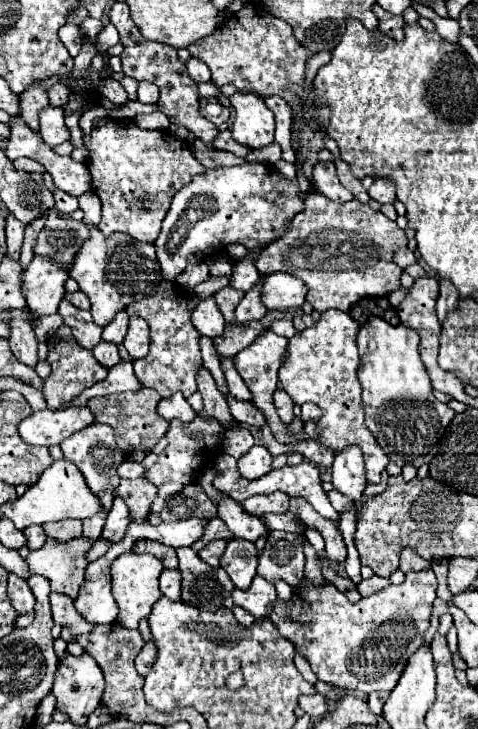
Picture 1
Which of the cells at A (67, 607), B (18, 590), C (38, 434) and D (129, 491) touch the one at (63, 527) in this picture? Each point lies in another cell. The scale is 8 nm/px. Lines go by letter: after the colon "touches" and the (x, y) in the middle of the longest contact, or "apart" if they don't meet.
A: apart
B: apart
C: apart
D: apart

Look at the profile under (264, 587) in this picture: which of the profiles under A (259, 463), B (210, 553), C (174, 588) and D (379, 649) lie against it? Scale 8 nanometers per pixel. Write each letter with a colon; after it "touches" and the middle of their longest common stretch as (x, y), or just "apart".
A: apart
B: apart
C: apart
D: touches (270, 607)

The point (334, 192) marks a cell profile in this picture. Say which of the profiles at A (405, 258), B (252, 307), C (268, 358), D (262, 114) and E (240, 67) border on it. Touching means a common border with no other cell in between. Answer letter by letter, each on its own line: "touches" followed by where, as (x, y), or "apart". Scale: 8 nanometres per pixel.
A: apart
B: apart
C: apart
D: apart
E: touches (312, 174)

